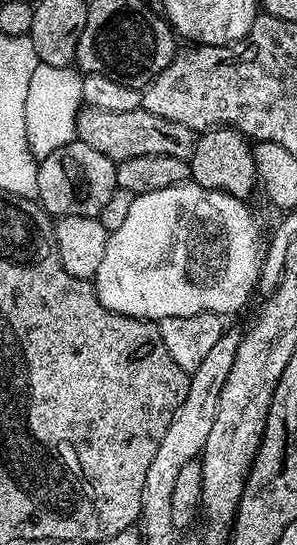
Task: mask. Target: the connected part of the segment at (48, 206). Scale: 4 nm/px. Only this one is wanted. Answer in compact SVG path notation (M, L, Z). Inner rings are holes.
M73 140L65 146L55 148L54 152L39 159L35 197L45 211L52 216L86 216L94 218L106 208L106 200L118 189L116 184L116 163L102 156L90 144Z

